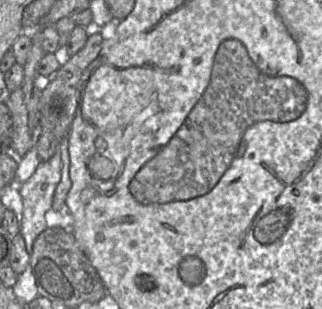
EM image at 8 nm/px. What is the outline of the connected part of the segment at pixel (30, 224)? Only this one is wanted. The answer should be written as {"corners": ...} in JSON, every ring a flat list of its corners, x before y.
{"corners":[[58,148,48,161,38,165,33,175,20,187,23,212,19,234,23,237,29,254,32,253,37,236,47,228,45,214,52,208,54,192,60,179,61,151]]}

